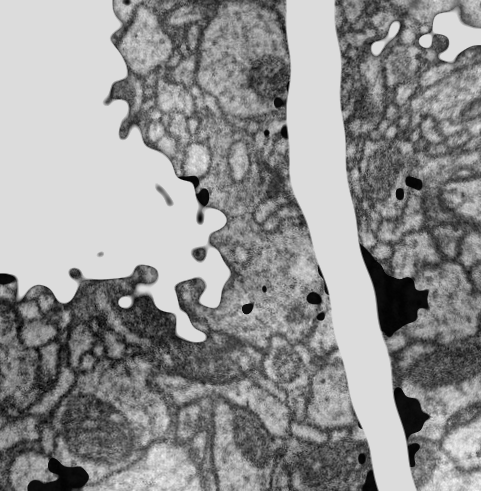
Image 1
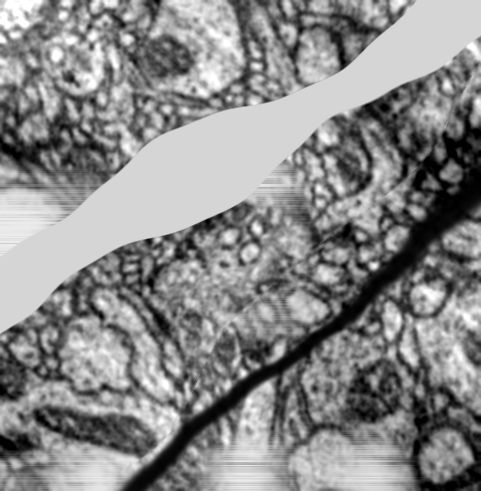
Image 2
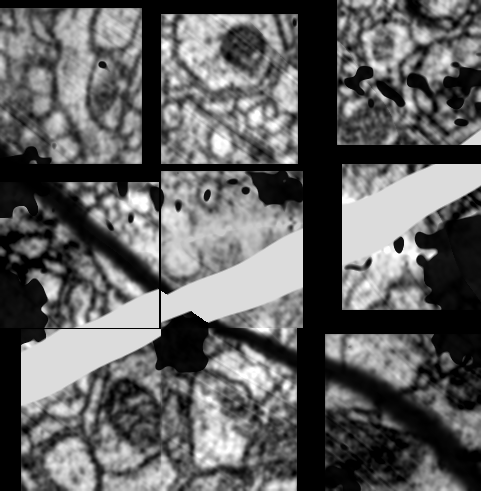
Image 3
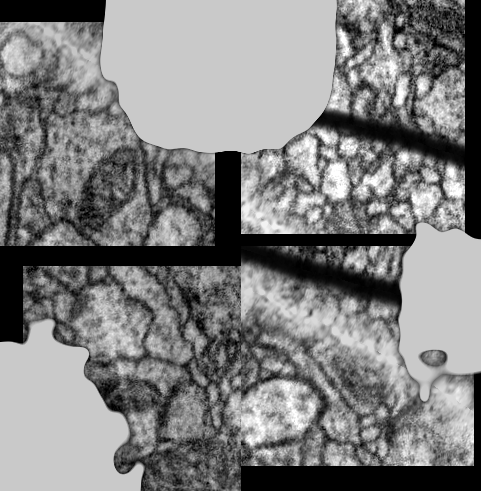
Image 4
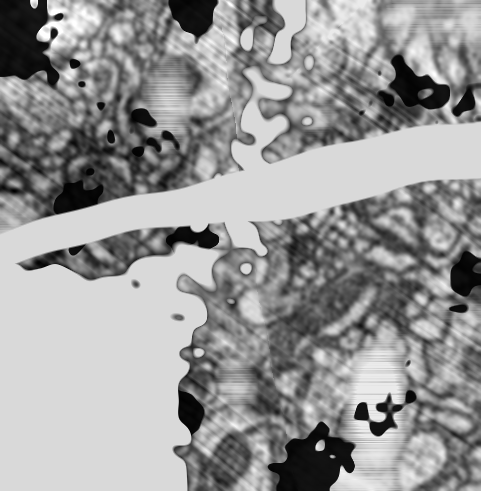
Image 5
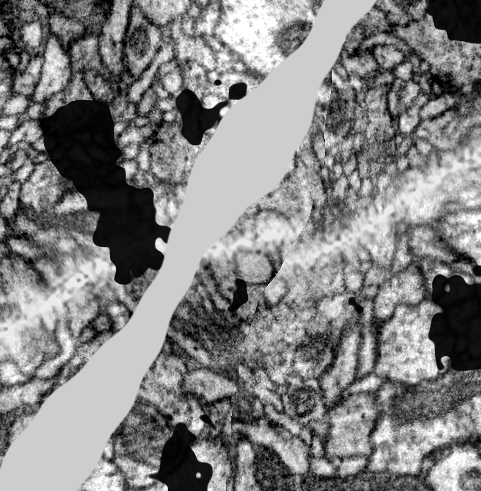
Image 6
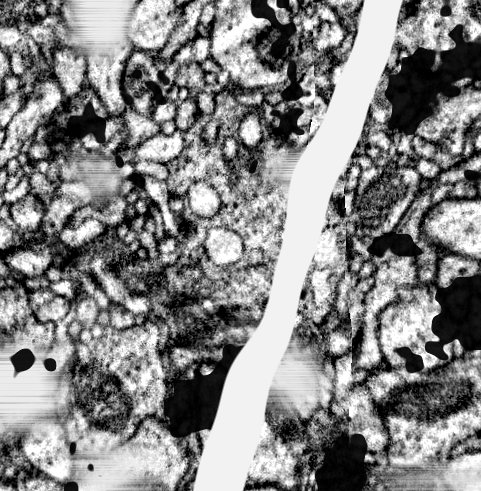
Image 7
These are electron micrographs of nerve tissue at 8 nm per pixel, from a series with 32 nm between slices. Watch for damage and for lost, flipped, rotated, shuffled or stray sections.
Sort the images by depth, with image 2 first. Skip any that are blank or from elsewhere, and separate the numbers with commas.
2, 4, 3, 7, 5, 1, 6

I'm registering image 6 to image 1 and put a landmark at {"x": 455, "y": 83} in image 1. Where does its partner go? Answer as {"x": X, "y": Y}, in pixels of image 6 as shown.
{"x": 454, "y": 114}

